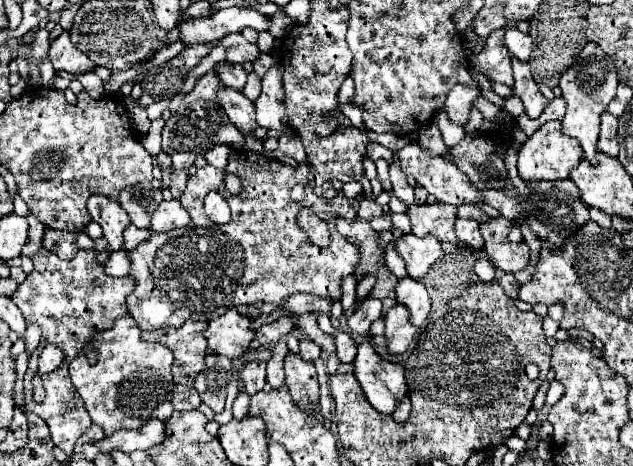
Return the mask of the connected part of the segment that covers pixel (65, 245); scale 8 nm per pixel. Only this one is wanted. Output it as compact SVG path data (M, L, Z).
M47 230L43 246L51 252L55 252L63 260L75 258L79 250L93 250L93 240L83 232L59 232L59 230Z

